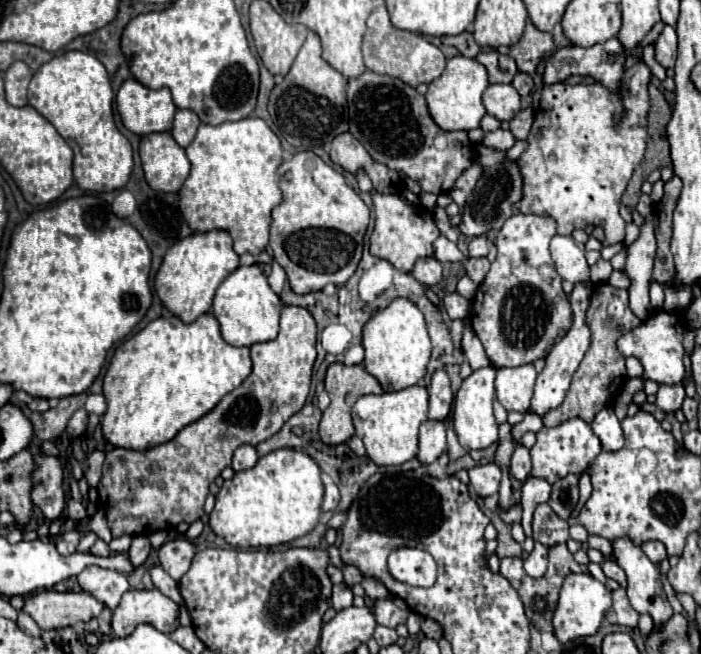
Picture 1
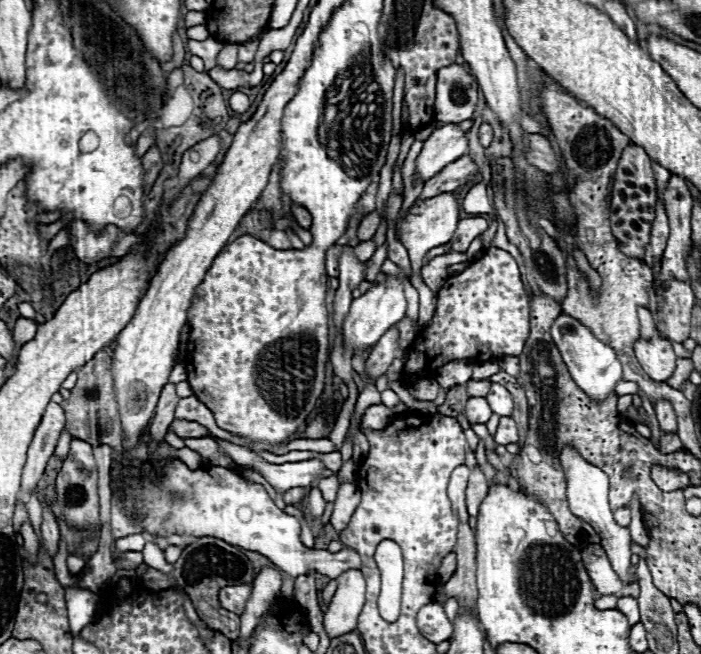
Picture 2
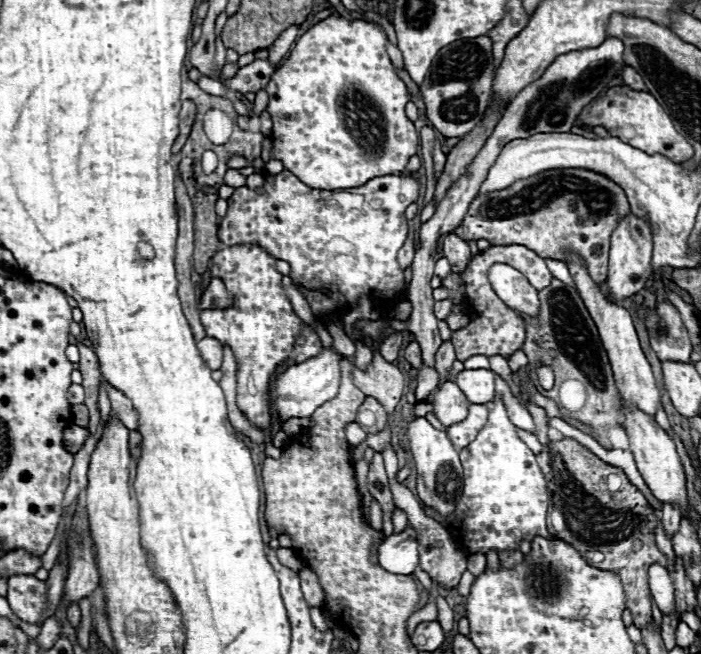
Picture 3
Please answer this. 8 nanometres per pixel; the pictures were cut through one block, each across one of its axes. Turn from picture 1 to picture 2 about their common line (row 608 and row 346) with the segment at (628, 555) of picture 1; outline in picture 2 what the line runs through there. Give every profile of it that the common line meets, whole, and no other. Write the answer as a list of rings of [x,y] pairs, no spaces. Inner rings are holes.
[[[652,338],[650,342],[638,340],[634,344],[634,352],[638,362],[642,364],[644,372],[656,380],[656,382],[666,382],[674,370],[676,370],[676,354],[672,350],[672,344],[664,338]]]

